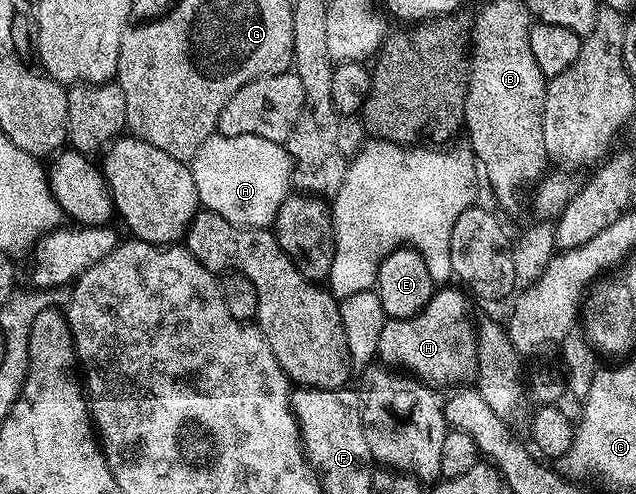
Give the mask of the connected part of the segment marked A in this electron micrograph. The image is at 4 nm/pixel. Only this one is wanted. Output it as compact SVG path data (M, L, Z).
M217 131L197 147L194 157L190 158L193 183L197 183L197 195L202 208L229 219L229 223L242 229L265 229L274 226L275 216L292 192L291 157L287 154L286 144L273 139L261 139L261 135L221 135Z

